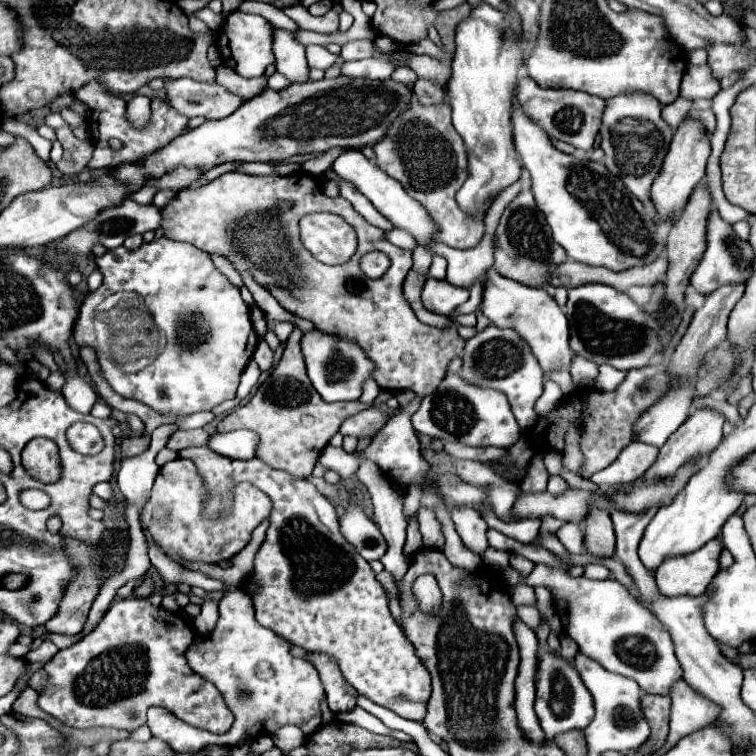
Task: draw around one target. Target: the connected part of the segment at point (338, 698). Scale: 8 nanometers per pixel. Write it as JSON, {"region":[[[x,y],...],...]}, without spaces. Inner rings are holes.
{"region":[[[307,654],[307,660],[313,662],[313,666],[319,672],[319,678],[321,678],[325,694],[327,694],[329,708],[333,712],[349,712],[349,710],[353,710],[357,690],[353,690],[353,686],[349,686],[341,678],[341,672],[337,670],[337,664],[333,662],[333,658],[329,658],[325,654]]]}

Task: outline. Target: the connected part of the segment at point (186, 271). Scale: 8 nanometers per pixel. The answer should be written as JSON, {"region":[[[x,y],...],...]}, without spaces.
{"region":[[[159,238],[153,242],[145,242],[137,250],[127,250],[123,246],[109,250],[97,258],[97,268],[105,276],[103,284],[95,292],[85,296],[81,314],[73,330],[73,338],[77,346],[95,348],[101,376],[117,394],[143,402],[159,414],[175,414],[177,418],[213,410],[221,402],[235,398],[241,372],[251,360],[259,338],[253,330],[249,306],[243,302],[239,288],[233,286],[227,276],[223,276],[213,266],[207,252],[187,242]]]}

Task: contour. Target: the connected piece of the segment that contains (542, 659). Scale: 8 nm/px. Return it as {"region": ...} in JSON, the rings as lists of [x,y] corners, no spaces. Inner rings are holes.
{"region":[[[539,652],[539,674],[537,674],[537,700],[535,700],[535,712],[541,722],[541,728],[545,732],[545,740],[551,742],[557,734],[569,732],[569,730],[585,730],[593,716],[593,696],[585,688],[581,676],[577,670],[563,660],[559,654],[551,652]]]}

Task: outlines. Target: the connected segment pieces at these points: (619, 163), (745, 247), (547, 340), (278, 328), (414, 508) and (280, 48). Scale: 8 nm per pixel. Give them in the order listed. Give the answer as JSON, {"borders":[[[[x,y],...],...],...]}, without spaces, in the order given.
{"borders":[[[[625,92],[607,100],[601,124],[601,148],[605,150],[603,162],[617,174],[625,186],[643,202],[649,202],[649,186],[661,170],[661,162],[673,138],[673,130],[661,118],[661,104],[645,92]]],[[[717,208],[711,210],[709,214],[709,226],[707,226],[707,250],[699,262],[699,266],[695,268],[693,276],[691,276],[691,286],[707,296],[711,292],[715,292],[719,286],[725,286],[725,284],[743,284],[751,278],[751,272],[753,272],[753,248],[747,240],[741,240],[733,230],[731,230],[731,224],[727,224]]],[[[489,270],[485,276],[485,292],[483,292],[483,314],[497,326],[497,328],[511,328],[515,330],[531,348],[533,356],[539,360],[545,378],[551,372],[569,368],[575,352],[569,346],[569,322],[561,312],[555,298],[549,290],[539,290],[533,286],[525,286],[521,282],[503,278],[495,270]]],[[[265,316],[265,322],[267,322],[267,328],[271,328],[281,342],[285,342],[289,338],[289,334],[293,332],[293,324],[291,322],[277,322],[277,320],[271,320],[267,316]]],[[[416,484],[409,486],[404,495],[403,513],[406,517],[414,515],[420,508],[421,489]]],[[[287,30],[273,32],[273,52],[277,58],[277,72],[283,74],[291,84],[303,84],[309,80],[309,68],[305,60],[305,46],[297,42],[295,34]]]]}

